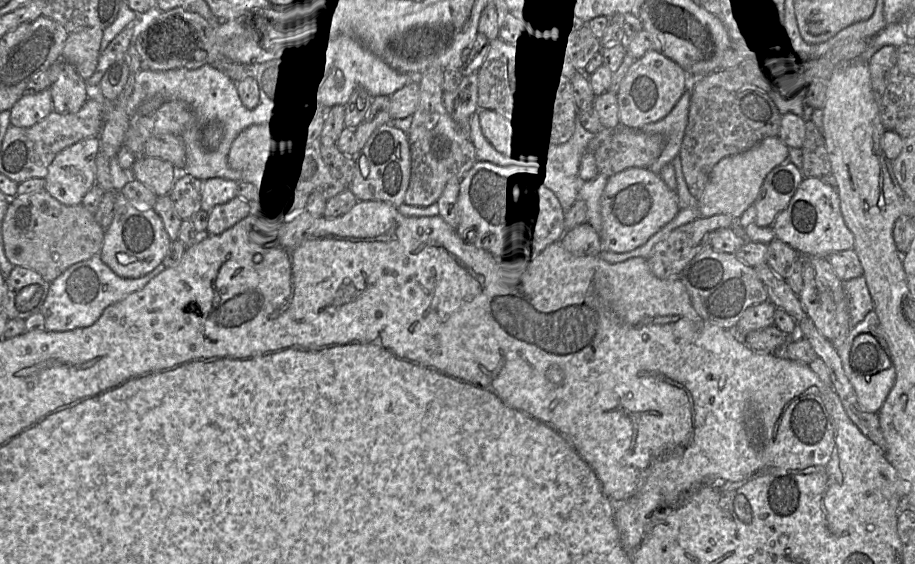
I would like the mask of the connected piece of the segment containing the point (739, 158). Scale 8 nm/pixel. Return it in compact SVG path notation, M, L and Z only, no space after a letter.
M779 137L765 138L746 152L721 159L712 169L703 194L697 200L700 216L726 214L738 220L747 208L755 204L767 174L788 161L789 147Z

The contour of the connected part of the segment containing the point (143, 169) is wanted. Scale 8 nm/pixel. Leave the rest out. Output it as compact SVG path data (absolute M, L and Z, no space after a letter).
M137 158L130 169L134 178L153 191L157 197L169 195L181 172L168 161L159 158Z

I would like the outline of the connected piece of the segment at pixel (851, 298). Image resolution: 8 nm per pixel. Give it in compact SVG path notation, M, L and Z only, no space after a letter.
M864 276L844 281L843 289L848 300L851 329L874 309L874 305Z

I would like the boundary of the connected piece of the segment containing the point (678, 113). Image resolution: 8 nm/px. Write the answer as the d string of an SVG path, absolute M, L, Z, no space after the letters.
M687 89L667 116L639 128L639 130L646 133L660 134L666 139L661 155L649 167L656 174L660 175L662 168L679 155L688 123L690 99L691 91Z

